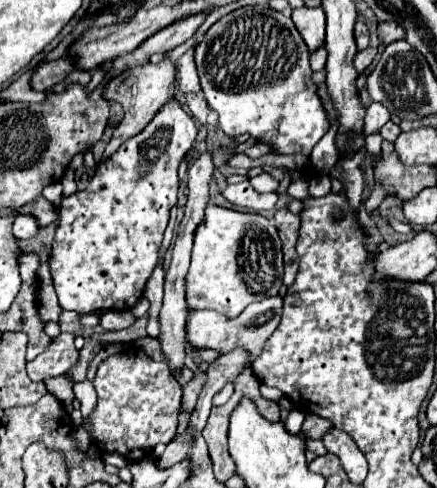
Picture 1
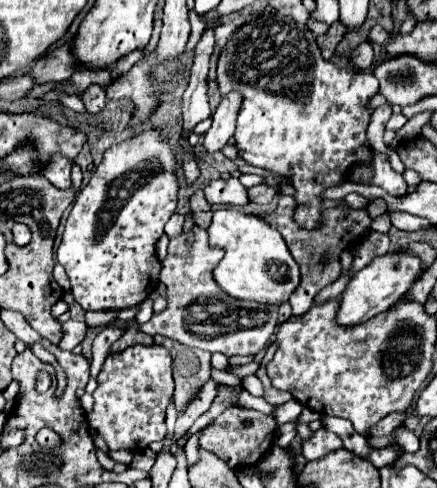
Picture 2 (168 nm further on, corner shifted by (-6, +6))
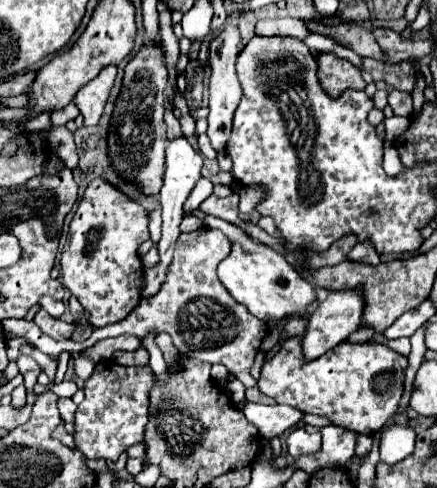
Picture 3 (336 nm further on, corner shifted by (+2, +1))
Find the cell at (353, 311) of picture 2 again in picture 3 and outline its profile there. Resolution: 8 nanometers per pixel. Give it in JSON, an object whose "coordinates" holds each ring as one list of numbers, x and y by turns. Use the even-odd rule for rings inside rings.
{"coordinates":[[346,289,340,293,328,293,326,301,320,301,316,307,316,313,308,319,304,339,302,339,302,353,304,361,314,361,322,357,326,351,334,349,338,343,346,341,350,333,354,333,360,325,360,309,364,309,364,303,360,301,360,289]]}

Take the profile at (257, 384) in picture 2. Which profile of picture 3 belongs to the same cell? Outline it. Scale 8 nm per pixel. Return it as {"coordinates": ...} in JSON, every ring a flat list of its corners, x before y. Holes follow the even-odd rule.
{"coordinates":[[200,227,192,233,180,233,164,289,160,289,156,297,140,301,140,305,126,319,94,329,82,347,88,349,96,341,126,333,144,339,144,335,156,327,158,333,170,333,174,347,182,355,208,363,222,363,238,381,244,383,244,387,254,387,256,379,250,375,250,369,256,353,260,351,262,339,266,337,266,323,248,313,244,305,236,303,216,275,218,263,228,257,230,249,230,239,218,229]]}

